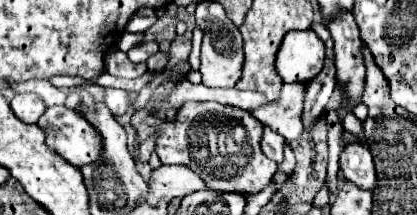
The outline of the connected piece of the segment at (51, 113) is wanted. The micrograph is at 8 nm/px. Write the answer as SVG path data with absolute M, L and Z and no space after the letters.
M64 106L46 108L46 112L38 120L38 126L44 130L44 134L48 138L46 140L48 148L52 148L58 156L62 156L64 160L68 160L76 168L82 168L86 164L96 162L102 156L102 152L104 152L104 144L102 144L100 132L84 116L80 116L74 110L64 108Z

